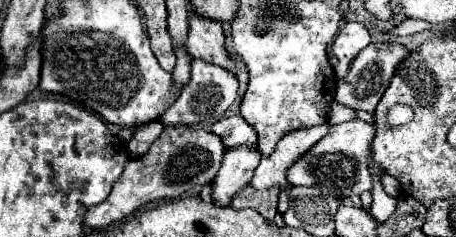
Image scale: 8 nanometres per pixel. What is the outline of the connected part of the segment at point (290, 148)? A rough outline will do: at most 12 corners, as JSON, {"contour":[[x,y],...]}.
{"contour":[[332,124],[294,130],[278,142],[254,170],[252,186],[290,186],[286,170]]}

